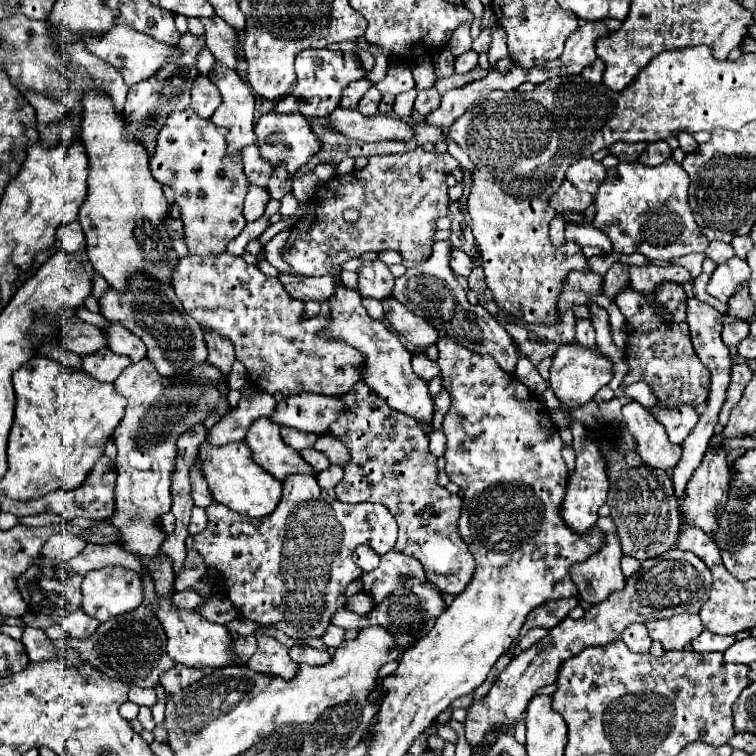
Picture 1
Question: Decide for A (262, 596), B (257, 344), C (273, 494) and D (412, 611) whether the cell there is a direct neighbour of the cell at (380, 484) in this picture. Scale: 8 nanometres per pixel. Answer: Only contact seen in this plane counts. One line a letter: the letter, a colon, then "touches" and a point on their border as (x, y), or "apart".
A: touches (381, 504)
B: touches (350, 388)
C: apart
D: touches (437, 589)

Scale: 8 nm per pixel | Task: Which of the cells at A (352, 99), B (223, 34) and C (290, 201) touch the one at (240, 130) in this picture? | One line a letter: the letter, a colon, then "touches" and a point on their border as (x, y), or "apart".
A: apart
B: touches (225, 65)
C: apart

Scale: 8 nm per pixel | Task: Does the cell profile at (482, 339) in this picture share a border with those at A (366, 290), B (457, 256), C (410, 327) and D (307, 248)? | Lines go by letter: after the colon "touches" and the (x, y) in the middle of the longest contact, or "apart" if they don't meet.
A: touches (393, 287)
B: touches (449, 263)
C: touches (417, 314)
D: touches (424, 258)

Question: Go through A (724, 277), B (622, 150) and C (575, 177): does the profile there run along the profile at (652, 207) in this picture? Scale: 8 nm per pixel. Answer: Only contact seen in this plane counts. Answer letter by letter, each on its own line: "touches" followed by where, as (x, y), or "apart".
A: apart
B: touches (628, 161)
C: touches (601, 183)

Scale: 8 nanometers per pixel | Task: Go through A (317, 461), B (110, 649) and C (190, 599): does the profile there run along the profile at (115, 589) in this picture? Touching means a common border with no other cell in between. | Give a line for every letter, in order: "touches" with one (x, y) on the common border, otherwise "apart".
A: apart
B: touches (135, 609)
C: apart

